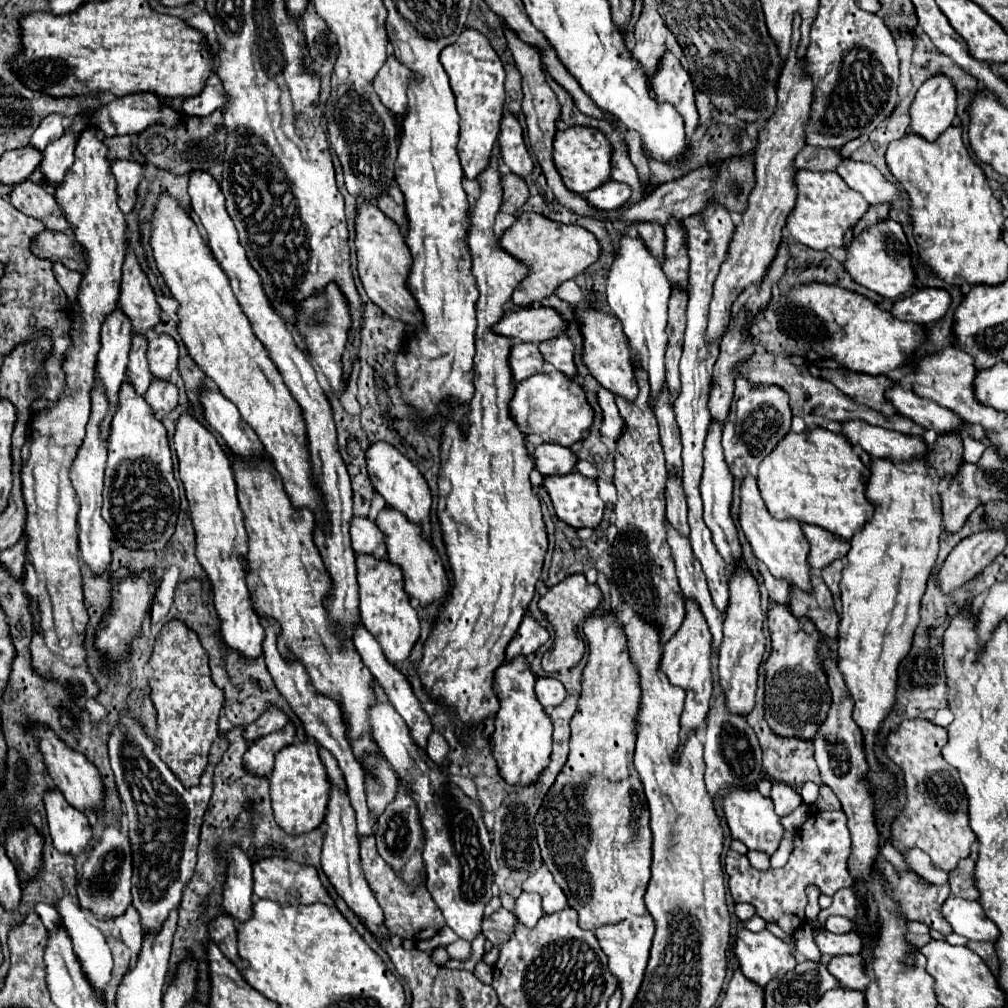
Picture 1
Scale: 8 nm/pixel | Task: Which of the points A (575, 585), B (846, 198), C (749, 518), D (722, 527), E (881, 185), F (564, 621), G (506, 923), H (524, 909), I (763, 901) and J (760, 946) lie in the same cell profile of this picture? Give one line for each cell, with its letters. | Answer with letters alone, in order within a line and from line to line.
A F
B
C
D
E
G
H
I
J

